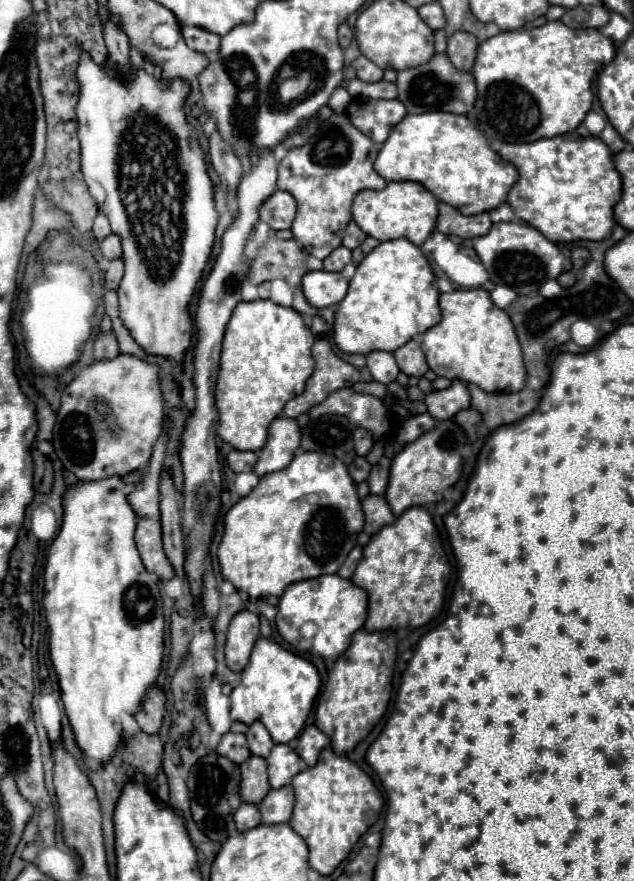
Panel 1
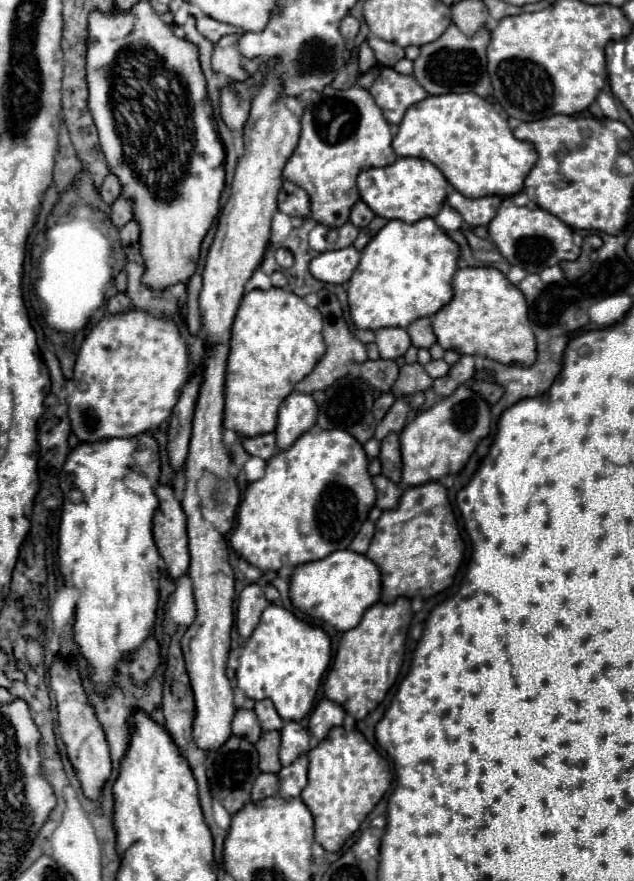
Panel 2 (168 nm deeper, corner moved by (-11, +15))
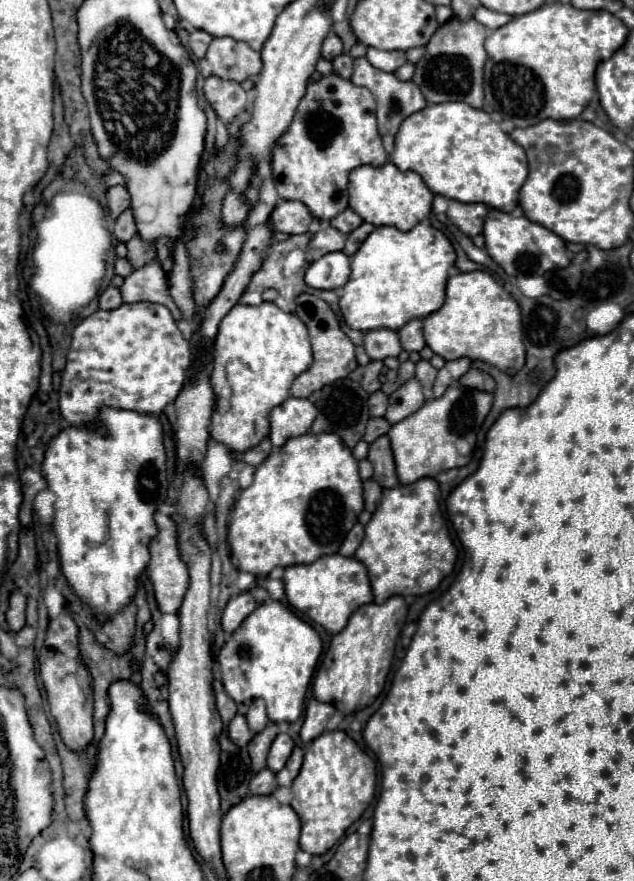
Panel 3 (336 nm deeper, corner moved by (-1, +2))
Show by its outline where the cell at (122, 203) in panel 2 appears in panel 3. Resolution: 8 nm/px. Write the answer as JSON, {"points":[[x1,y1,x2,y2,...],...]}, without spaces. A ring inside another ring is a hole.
{"points":[[113,186,107,190,107,208,109,208,109,216,115,220,121,212,125,212,129,208,129,194,125,190,125,186]]}

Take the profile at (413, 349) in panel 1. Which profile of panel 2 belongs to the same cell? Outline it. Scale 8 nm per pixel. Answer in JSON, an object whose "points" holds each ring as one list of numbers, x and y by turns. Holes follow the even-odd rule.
{"points":[[421,317,417,321,413,321,409,327,407,327,407,333,411,337,411,343,415,347,425,347,429,349,433,343,435,343,435,333,431,329,431,319,429,317]]}

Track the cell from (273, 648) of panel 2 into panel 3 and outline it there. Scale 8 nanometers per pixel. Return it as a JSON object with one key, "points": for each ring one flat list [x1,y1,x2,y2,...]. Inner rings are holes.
{"points":[[271,600,271,602,257,606,255,612,249,618,245,618,245,622,231,634,231,638,221,648,217,662,221,666,221,680,223,680,227,694,237,704,251,704,255,698,263,698,267,704,269,720,279,724,279,722,295,722,301,716,305,692,313,678,319,656,321,656,321,638,313,630,313,626,303,622,281,602]]}

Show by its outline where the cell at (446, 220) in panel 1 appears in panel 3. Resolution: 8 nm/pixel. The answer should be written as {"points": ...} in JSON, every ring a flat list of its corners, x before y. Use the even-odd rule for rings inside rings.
{"points":[[451,200,447,216,463,234,473,238,473,236,481,234,487,212,489,212,489,208,485,204,463,204,463,202]]}

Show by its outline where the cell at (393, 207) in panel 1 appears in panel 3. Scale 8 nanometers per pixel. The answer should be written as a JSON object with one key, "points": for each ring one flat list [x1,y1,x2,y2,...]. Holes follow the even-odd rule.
{"points":[[387,162,381,168,359,166,349,174,349,206,373,226,395,226,401,232,411,230,431,214,433,192,417,172,401,172]]}

